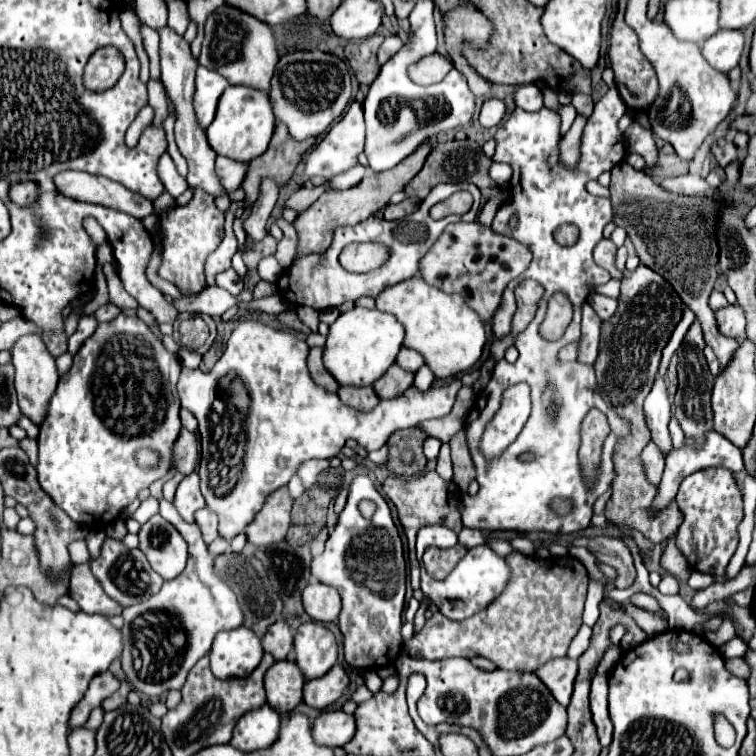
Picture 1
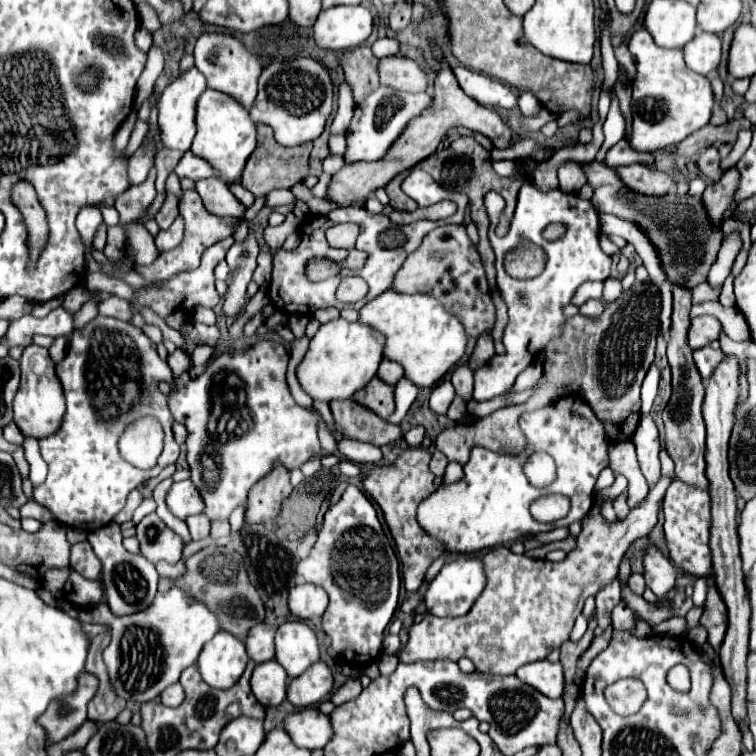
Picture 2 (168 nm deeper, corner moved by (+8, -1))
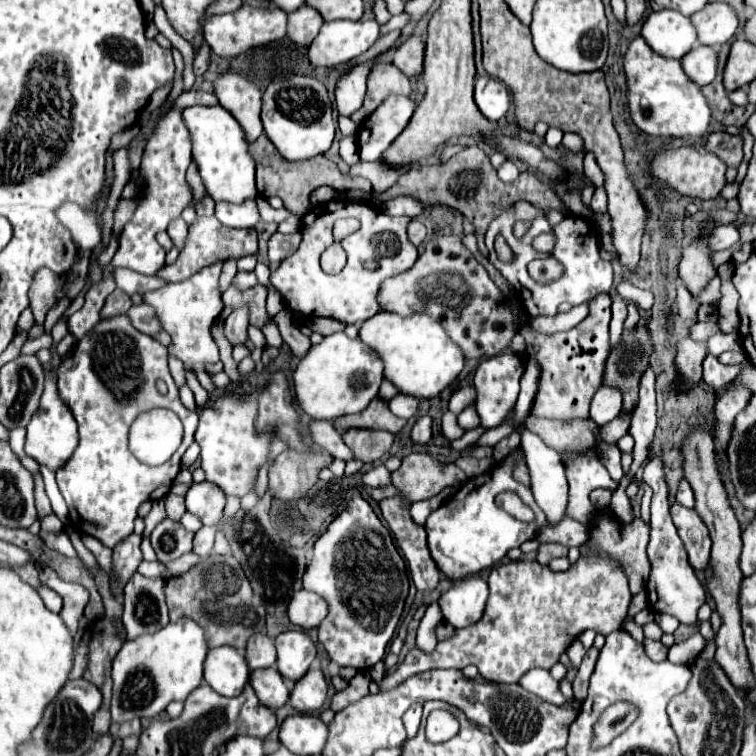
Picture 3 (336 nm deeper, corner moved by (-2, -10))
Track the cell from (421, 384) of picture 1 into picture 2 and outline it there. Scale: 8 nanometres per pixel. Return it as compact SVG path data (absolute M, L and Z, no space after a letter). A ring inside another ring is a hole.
M400 378L400 382L396 382L394 386L394 402L396 402L396 410L392 414L392 418L388 422L392 424L400 424L400 420L406 416L408 408L412 406L412 402L418 396L418 386L408 382L408 378Z

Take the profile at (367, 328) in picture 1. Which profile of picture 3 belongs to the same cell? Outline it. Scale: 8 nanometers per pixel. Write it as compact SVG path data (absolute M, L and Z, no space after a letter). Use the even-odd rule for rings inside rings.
M344 331L328 335L322 339L322 343L312 345L304 359L300 359L300 365L294 371L294 391L298 405L312 417L312 419L336 419L348 413L360 413L368 407L368 403L378 395L380 383L384 379L384 363L376 355L374 349L366 347L360 339L350 339Z

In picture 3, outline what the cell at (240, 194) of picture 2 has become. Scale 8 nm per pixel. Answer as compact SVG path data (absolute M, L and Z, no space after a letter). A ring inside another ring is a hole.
M256 197L254 201L256 201L256 205L258 205L260 217L262 217L264 221L268 221L268 223L282 223L284 219L288 219L288 217L292 215L292 213L286 211L284 207L282 207L282 209L274 209L274 207L270 207L270 203L268 203L264 197Z

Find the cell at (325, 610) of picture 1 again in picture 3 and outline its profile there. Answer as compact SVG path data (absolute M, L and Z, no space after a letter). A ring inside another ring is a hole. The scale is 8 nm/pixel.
M306 589L294 593L288 605L290 621L302 629L318 627L322 619L326 619L326 615L328 615L328 603L320 595L310 593Z

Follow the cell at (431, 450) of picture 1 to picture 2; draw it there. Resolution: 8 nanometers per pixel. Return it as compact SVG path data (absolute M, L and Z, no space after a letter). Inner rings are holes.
M414 426L404 434L404 440L408 442L408 446L420 446L424 440L424 428L422 426Z

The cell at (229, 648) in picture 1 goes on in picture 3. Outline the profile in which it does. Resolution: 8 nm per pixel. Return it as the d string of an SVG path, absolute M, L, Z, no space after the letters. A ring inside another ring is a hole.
M234 647L210 649L204 663L204 681L224 697L238 697L248 683L250 669L246 657Z

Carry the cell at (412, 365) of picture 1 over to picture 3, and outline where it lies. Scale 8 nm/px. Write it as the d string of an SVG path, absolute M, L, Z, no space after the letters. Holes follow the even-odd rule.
M384 379L382 381L382 387L380 387L380 391L378 391L378 397L380 399L384 399L384 401L390 401L394 395L398 395L400 391L398 391L398 387L394 385L394 383L390 383L388 379Z

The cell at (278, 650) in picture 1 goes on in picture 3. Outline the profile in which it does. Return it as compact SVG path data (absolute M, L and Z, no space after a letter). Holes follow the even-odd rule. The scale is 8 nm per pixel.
M256 633L248 639L246 661L250 669L266 669L276 665L276 647L274 639L266 633Z

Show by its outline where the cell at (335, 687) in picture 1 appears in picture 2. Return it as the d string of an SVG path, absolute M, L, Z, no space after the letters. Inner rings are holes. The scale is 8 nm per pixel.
M316 662L304 674L290 680L286 698L296 708L306 708L318 704L332 690L332 674L324 662Z

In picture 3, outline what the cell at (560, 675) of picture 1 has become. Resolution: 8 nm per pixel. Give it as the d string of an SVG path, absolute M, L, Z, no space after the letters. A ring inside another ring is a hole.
M530 669L526 675L522 675L522 679L518 683L526 691L538 695L540 699L544 699L552 705L562 705L566 701L560 691L560 683L546 669Z

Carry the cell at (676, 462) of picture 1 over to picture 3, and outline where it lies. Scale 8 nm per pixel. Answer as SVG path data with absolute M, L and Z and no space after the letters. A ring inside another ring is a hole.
M604 553L580 557L568 571L554 573L538 561L508 561L492 567L490 597L482 619L470 627L456 629L448 639L440 641L432 653L418 647L410 649L394 673L382 679L380 689L392 689L408 677L428 669L464 669L476 665L480 675L494 683L518 683L518 679L534 669L550 669L572 641L588 627L596 633L610 635L628 615L632 593L626 573L616 559Z

